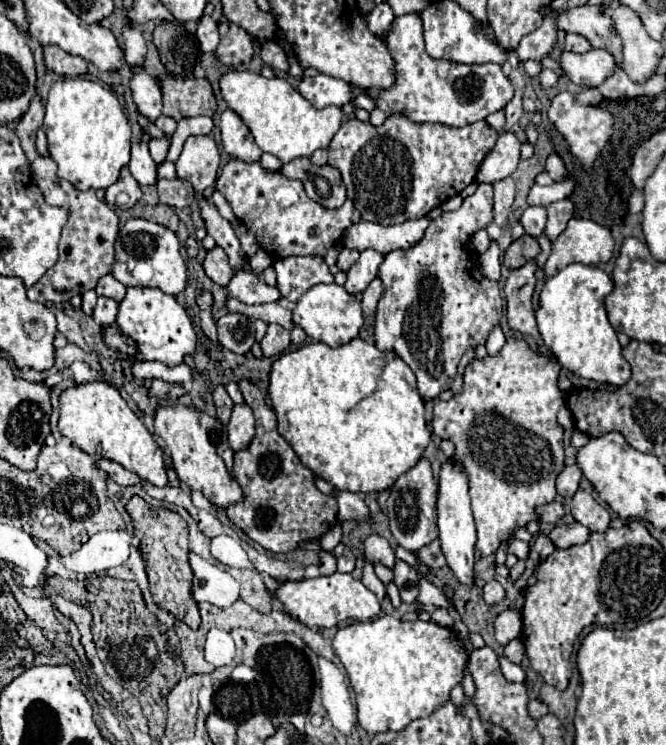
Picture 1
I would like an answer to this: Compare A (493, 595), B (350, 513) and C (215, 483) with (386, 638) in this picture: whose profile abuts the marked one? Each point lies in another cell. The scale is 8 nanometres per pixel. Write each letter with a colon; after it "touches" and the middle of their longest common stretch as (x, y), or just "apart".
A: apart
B: apart
C: apart

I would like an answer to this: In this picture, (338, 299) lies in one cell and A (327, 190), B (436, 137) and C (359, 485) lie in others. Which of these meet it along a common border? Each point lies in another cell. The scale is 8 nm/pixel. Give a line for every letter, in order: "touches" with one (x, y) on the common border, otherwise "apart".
A: apart
B: apart
C: touches (333, 346)

